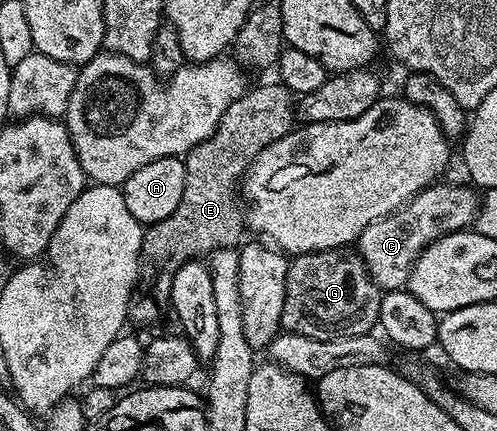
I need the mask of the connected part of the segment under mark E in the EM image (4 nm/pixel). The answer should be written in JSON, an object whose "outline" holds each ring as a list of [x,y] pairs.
{"outline":[[[274,82],[274,84],[261,84],[258,88],[250,87],[242,96],[235,98],[235,102],[231,102],[231,106],[227,106],[227,110],[223,110],[223,118],[219,118],[219,126],[215,126],[215,130],[205,138],[203,142],[199,142],[192,150],[185,153],[183,159],[185,161],[185,173],[187,174],[187,182],[183,186],[183,198],[179,202],[179,206],[175,210],[175,214],[171,214],[167,218],[163,218],[163,222],[158,224],[150,224],[144,229],[143,239],[141,242],[141,254],[146,265],[163,266],[160,275],[165,278],[172,277],[177,270],[178,264],[185,263],[187,257],[201,258],[213,251],[214,248],[237,248],[242,243],[243,237],[241,235],[247,232],[247,220],[241,212],[237,209],[237,200],[239,204],[239,185],[242,183],[245,171],[251,166],[251,162],[255,157],[265,149],[271,142],[275,142],[279,138],[283,138],[289,132],[293,131],[295,127],[295,96],[290,92],[284,84]]]}

